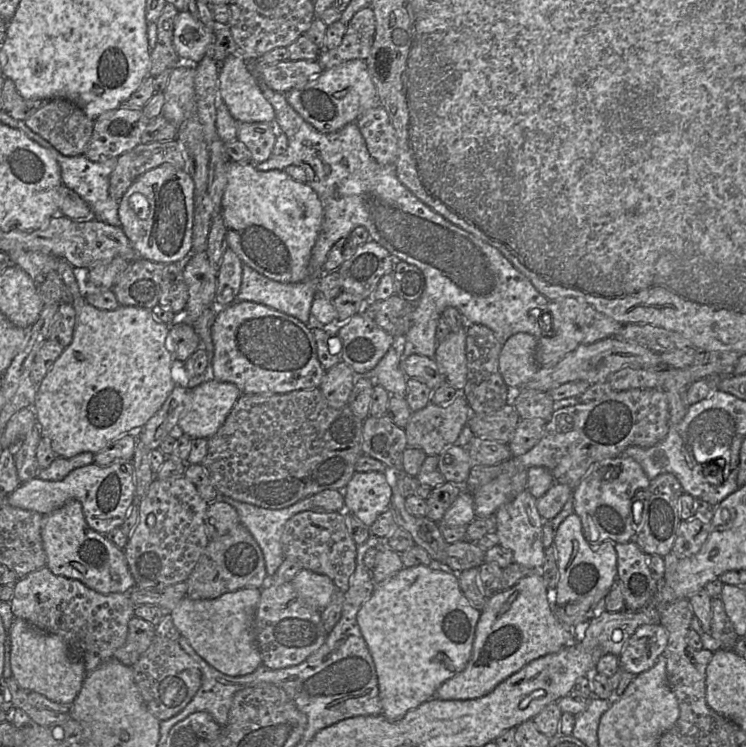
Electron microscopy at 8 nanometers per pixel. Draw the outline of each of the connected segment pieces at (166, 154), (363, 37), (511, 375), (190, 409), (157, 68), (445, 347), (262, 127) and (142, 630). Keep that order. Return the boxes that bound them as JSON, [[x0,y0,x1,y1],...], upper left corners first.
[[110,140,185,201],[317,7,375,70],[499,332,539,390],[178,379,241,438],[149,3,182,77],[434,327,466,392],[237,123,277,165],[114,616,155,667]]

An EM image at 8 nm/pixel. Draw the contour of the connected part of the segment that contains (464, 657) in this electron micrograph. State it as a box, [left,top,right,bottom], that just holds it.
[356,565,481,722]

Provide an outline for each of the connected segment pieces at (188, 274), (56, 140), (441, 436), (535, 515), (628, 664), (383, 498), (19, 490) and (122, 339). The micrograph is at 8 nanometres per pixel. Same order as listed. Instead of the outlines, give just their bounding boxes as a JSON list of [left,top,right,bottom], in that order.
[[183,251,218,323],[26,98,94,156],[405,393,470,456],[494,489,545,571],[609,624,669,691],[343,472,392,527],[7,460,135,534],[33,296,175,458]]

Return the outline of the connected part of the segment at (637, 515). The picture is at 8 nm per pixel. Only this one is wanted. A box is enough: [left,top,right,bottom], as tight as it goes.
[572,456,650,547]

